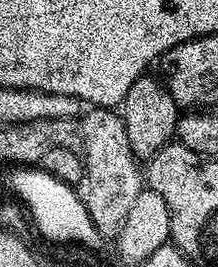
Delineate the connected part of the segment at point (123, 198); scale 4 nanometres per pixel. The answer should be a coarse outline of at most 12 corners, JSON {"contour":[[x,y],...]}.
{"contour":[[93,106],[78,121],[83,203],[115,236],[144,188],[124,118]]}

